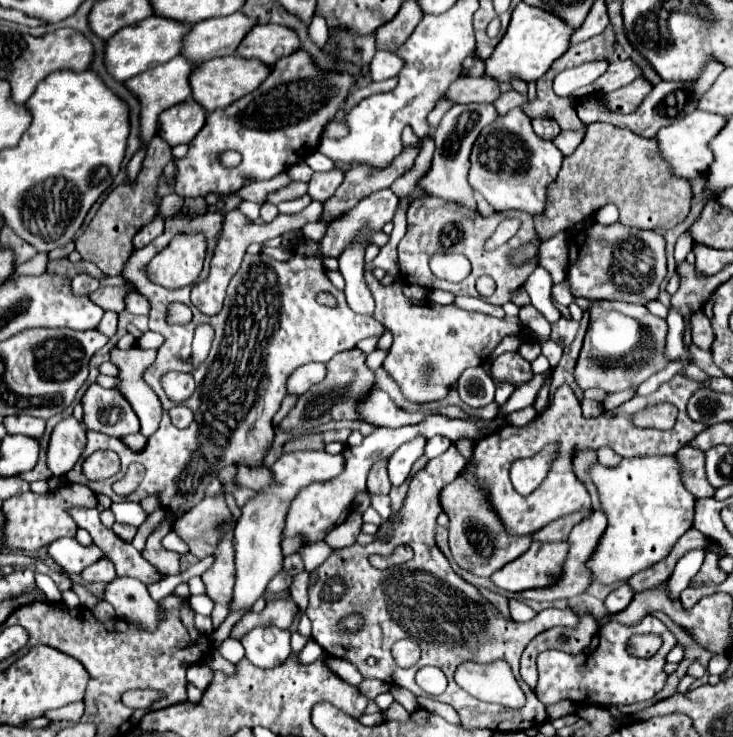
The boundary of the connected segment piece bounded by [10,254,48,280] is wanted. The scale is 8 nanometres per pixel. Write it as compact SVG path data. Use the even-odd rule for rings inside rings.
M36 254L32 260L16 266L14 272L10 274L10 280L18 278L18 276L42 276L46 272L46 264L48 264L48 256L46 254Z

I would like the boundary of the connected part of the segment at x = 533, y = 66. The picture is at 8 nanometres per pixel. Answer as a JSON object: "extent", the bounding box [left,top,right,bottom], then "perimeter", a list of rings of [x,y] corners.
{"extent":[484,2,574,84],"perimeter":[[[520,2],[512,12],[512,20],[508,24],[506,34],[494,48],[492,56],[484,60],[484,66],[486,66],[484,74],[490,76],[492,80],[496,80],[498,84],[510,84],[512,80],[536,82],[542,74],[548,72],[552,62],[568,50],[568,40],[570,40],[572,32],[574,32],[574,28],[570,28],[560,18],[556,18],[540,8]]]}

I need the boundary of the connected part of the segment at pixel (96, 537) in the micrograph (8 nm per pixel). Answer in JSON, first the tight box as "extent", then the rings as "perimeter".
{"extent":[70,508,162,586],"perimeter":[[[74,508],[74,510],[70,510],[70,514],[80,528],[86,528],[92,536],[94,544],[98,548],[102,548],[102,552],[114,562],[118,578],[124,578],[124,576],[138,578],[146,586],[150,586],[162,578],[162,574],[132,544],[124,542],[110,528],[106,528],[102,524],[96,508],[92,508],[92,510]]]}

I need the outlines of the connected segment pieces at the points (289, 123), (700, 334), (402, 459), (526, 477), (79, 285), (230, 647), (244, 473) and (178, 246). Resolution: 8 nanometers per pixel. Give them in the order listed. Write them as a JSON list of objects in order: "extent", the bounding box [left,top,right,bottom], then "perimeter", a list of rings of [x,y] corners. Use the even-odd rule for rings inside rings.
[{"extent":[176,50,352,198],"perimeter":[[[298,50],[290,56],[284,56],[282,60],[278,60],[272,66],[270,76],[260,84],[258,90],[246,94],[244,98],[236,100],[228,108],[214,110],[208,114],[202,132],[198,132],[198,136],[190,142],[188,154],[182,160],[176,160],[176,166],[178,166],[176,192],[184,198],[206,196],[206,194],[232,194],[232,192],[240,190],[242,186],[246,186],[246,178],[270,180],[276,174],[286,172],[292,164],[296,164],[304,158],[304,156],[294,156],[298,150],[302,150],[306,154],[316,150],[324,126],[338,112],[338,108],[346,100],[350,88],[352,88],[352,78],[348,74],[334,74],[334,72],[324,74],[324,72],[320,72],[312,64],[310,56],[302,50]],[[224,150],[236,150],[242,154],[242,162],[238,168],[222,168],[222,164],[218,162],[218,156]]]},{"extent":[692,310,714,350],"perimeter":[[[698,310],[694,316],[692,316],[692,342],[702,348],[702,350],[710,350],[712,342],[714,342],[714,332],[712,332],[712,324],[710,320],[706,318],[706,314],[702,310]]]},{"extent":[388,438,426,486],"perimeter":[[[414,438],[414,440],[402,444],[390,456],[390,460],[388,460],[388,476],[390,476],[392,486],[400,486],[408,478],[412,464],[424,454],[424,444],[426,444],[424,438]]]},{"extent":[510,458,548,494],"perimeter":[[[520,458],[520,460],[514,460],[514,464],[510,468],[510,480],[520,494],[530,494],[532,490],[536,490],[540,486],[546,472],[548,472],[548,460],[532,462],[532,458]]]},{"extent":[72,274,100,296],"perimeter":[[[80,274],[80,276],[76,276],[76,278],[72,280],[72,288],[74,288],[74,294],[76,294],[76,296],[86,296],[86,294],[94,292],[98,286],[100,286],[98,280],[94,280],[94,278],[88,276],[88,274]]]},{"extent":[217,638,245,664],"perimeter":[[[227,638],[217,650],[226,658],[228,661],[236,664],[242,660],[245,656],[245,650],[240,640]]]},{"extent":[236,466,274,490],"perimeter":[[[242,466],[238,468],[236,482],[252,490],[262,490],[274,482],[274,474],[270,472],[270,468],[244,468]]]},{"extent":[148,234,206,288],"perimeter":[[[178,234],[172,242],[158,252],[148,264],[148,278],[164,288],[192,286],[200,272],[206,256],[206,240],[196,234]]]}]

